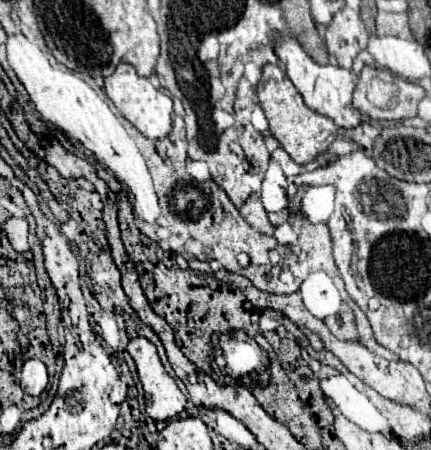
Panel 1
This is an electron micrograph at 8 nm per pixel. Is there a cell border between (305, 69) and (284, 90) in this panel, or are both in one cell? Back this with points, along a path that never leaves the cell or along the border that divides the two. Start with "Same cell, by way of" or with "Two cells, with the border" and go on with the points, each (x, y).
Two cells, with the border (286, 72), (292, 84), (302, 95), (306, 106), (315, 110), (318, 114), (330, 118), (336, 126), (339, 126), (339, 129), (356, 129), (363, 122)

